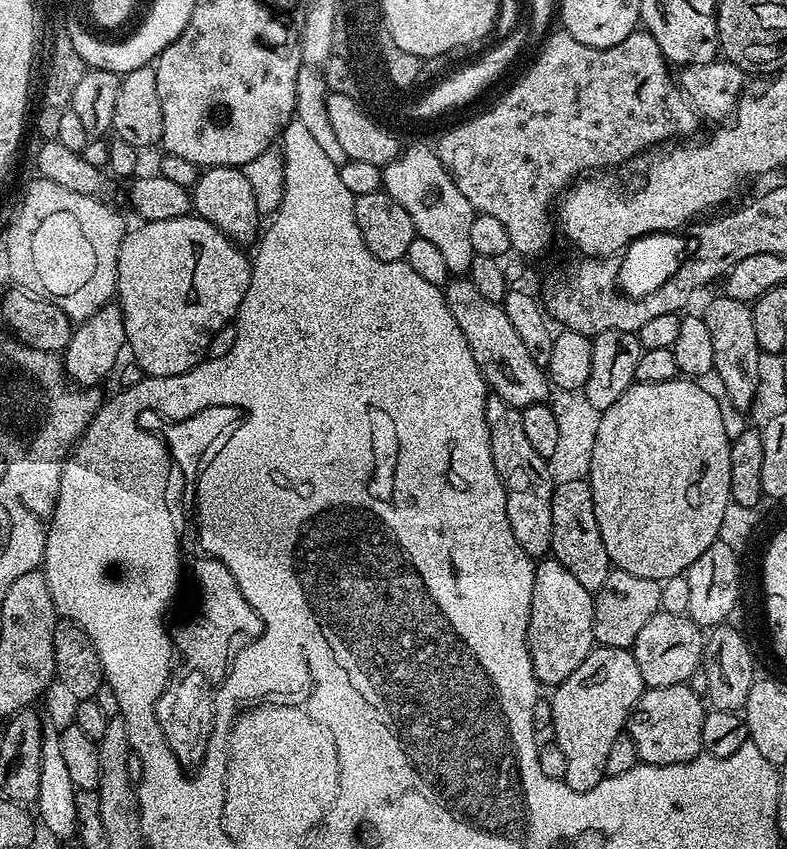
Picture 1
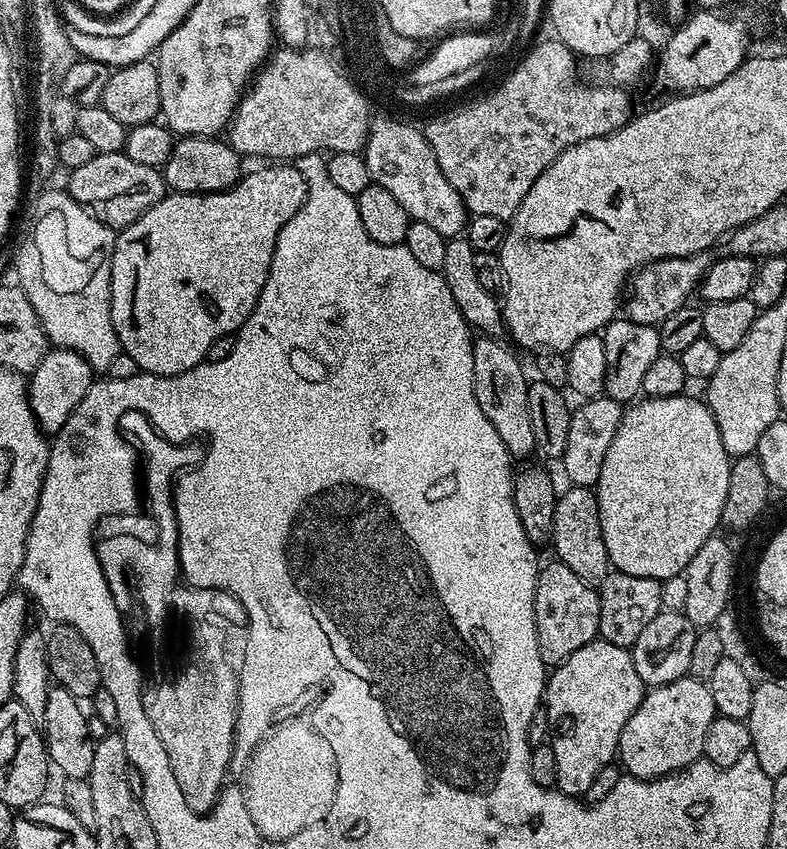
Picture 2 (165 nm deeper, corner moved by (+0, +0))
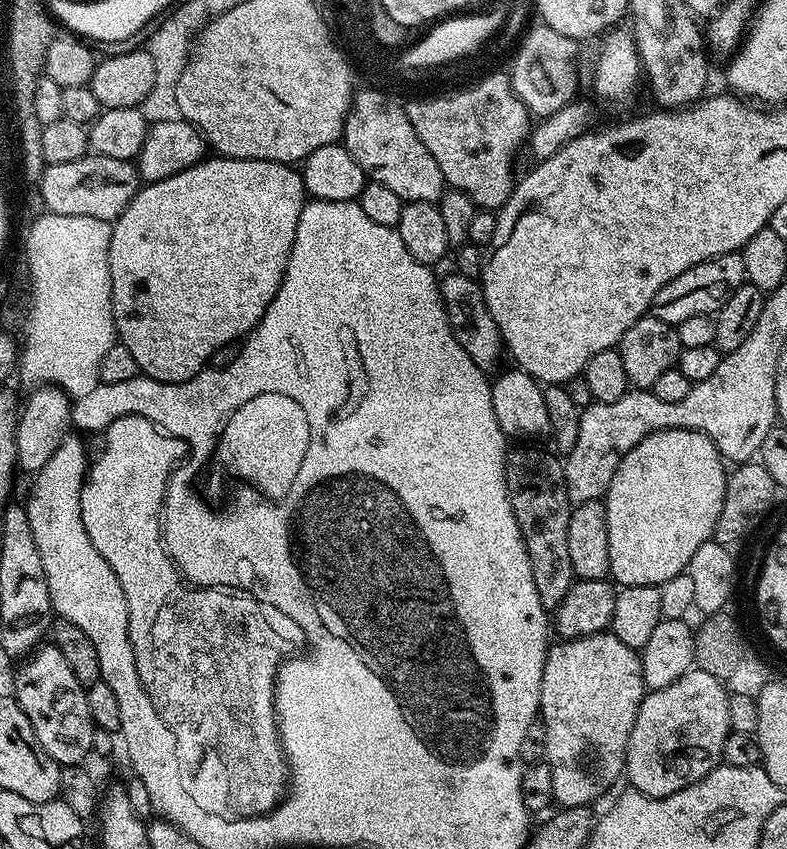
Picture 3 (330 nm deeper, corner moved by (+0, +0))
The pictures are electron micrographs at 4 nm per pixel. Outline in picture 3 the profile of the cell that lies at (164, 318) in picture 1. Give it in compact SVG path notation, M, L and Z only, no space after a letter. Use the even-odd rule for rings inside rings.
M217 155L216 160L205 158L199 164L190 166L186 170L182 170L178 174L174 174L170 178L162 178L162 182L154 182L153 184L144 184L140 191L128 205L126 210L112 224L112 237L110 238L110 250L108 251L108 265L110 266L110 282L112 283L112 313L114 314L114 322L116 323L116 335L119 343L126 346L126 350L130 350L130 354L134 354L134 362L138 362L141 373L150 378L154 378L158 382L170 382L177 384L178 382L186 382L190 378L194 378L200 372L203 372L206 365L211 361L214 350L218 350L218 346L226 346L226 342L231 340L239 341L241 338L247 337L248 333L255 328L259 320L264 316L264 311L270 306L270 302L274 298L274 294L278 294L278 290L282 286L282 278L286 274L286 266L290 262L290 250L294 246L294 234L298 230L298 218L302 214L306 203L306 193L304 191L304 177L299 171L296 172L295 167L289 166L287 163L265 158L262 160L235 160L229 156Z

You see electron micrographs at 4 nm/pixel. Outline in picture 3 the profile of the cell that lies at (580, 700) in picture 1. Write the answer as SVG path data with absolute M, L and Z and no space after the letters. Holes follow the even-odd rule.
M605 630L598 634L590 634L583 636L577 640L561 639L559 642L553 643L546 654L546 662L542 670L542 682L540 683L540 711L539 719L544 722L546 730L546 742L544 743L544 754L546 762L550 766L550 774L554 778L554 801L560 808L582 808L591 805L591 800L596 800L616 779L625 775L624 759L626 758L626 750L630 742L630 730L634 730L634 718L638 714L638 706L644 701L646 689L644 679L642 678L642 666L640 665L640 657L637 649L626 646L626 642L622 642L611 631Z

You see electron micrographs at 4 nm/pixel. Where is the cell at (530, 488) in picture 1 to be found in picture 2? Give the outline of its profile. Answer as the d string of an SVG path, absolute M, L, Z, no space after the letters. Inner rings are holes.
M480 334L472 341L474 358L474 398L478 398L478 407L482 414L490 418L490 426L498 430L498 438L506 446L509 457L533 455L536 452L534 426L530 422L528 405L529 377L524 377L524 368L520 360L495 335Z

